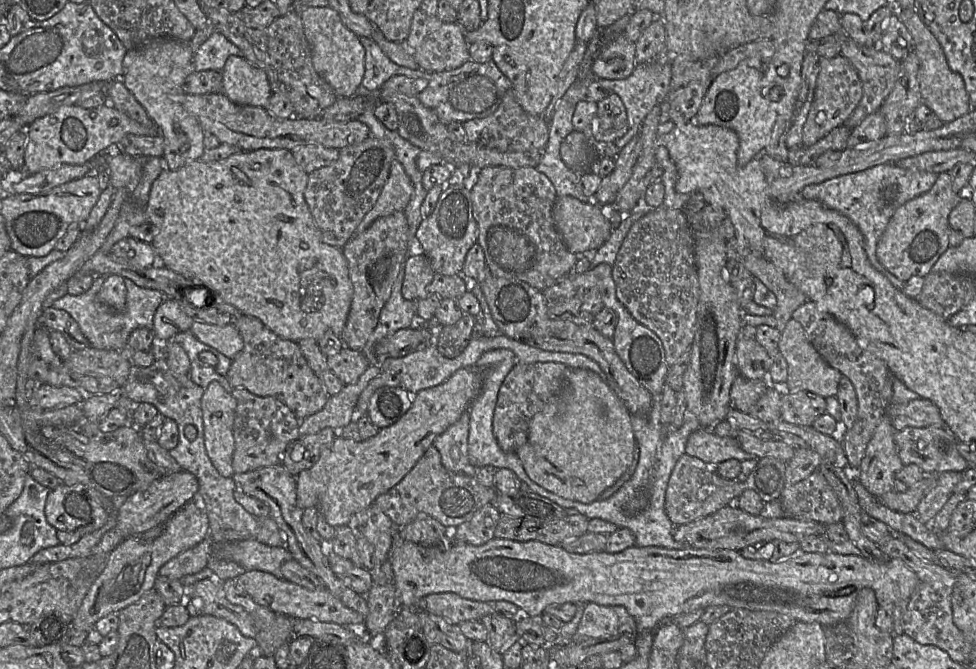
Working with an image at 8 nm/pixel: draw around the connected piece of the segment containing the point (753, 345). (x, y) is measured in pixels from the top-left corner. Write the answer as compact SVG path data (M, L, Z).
M739 338L736 358L740 374L751 380L766 380L773 364L773 358L755 338Z

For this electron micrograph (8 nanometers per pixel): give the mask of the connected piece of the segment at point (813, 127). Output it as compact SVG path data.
M841 54L833 58L820 57L820 71L814 100L803 127L802 145L810 147L836 127L843 125L858 106L862 96L863 86L861 79L854 66L846 57Z

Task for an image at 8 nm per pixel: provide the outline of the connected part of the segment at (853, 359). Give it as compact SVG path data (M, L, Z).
M807 301L799 306L793 312L792 319L803 326L809 341L823 359L831 367L840 371L843 376L849 378L855 388L858 399L856 420L852 428L840 431L847 465L851 469L858 469L867 445L874 435L881 417L885 414L887 405L882 402L881 391L891 373L882 359L862 346L844 324L837 321L831 314L820 311L814 302Z

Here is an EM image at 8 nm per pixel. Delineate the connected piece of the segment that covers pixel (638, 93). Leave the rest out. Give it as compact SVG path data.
M667 51L659 53L654 61L645 63L636 63L636 66L631 75L625 79L603 79L594 78L598 82L609 89L610 92L616 93L622 100L628 117L628 131L626 134L615 141L619 149L624 148L631 139L639 133L640 126L646 115L658 104L663 102L670 89L672 71L671 59Z

